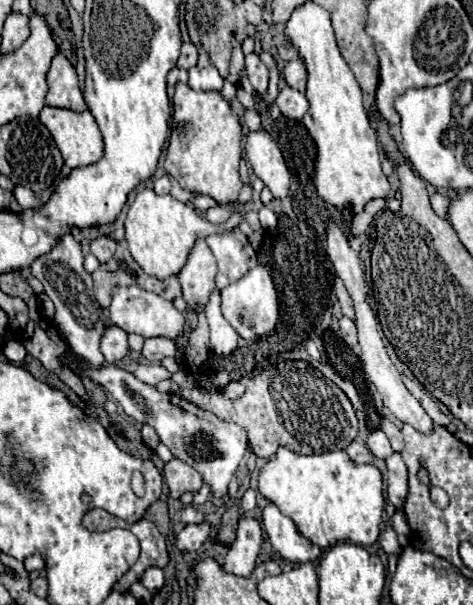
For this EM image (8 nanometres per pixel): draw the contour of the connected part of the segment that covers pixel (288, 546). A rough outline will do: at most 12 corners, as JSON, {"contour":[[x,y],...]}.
{"contour":[[274,503],[264,527],[274,551],[292,563],[314,563],[322,549],[304,539]]}

